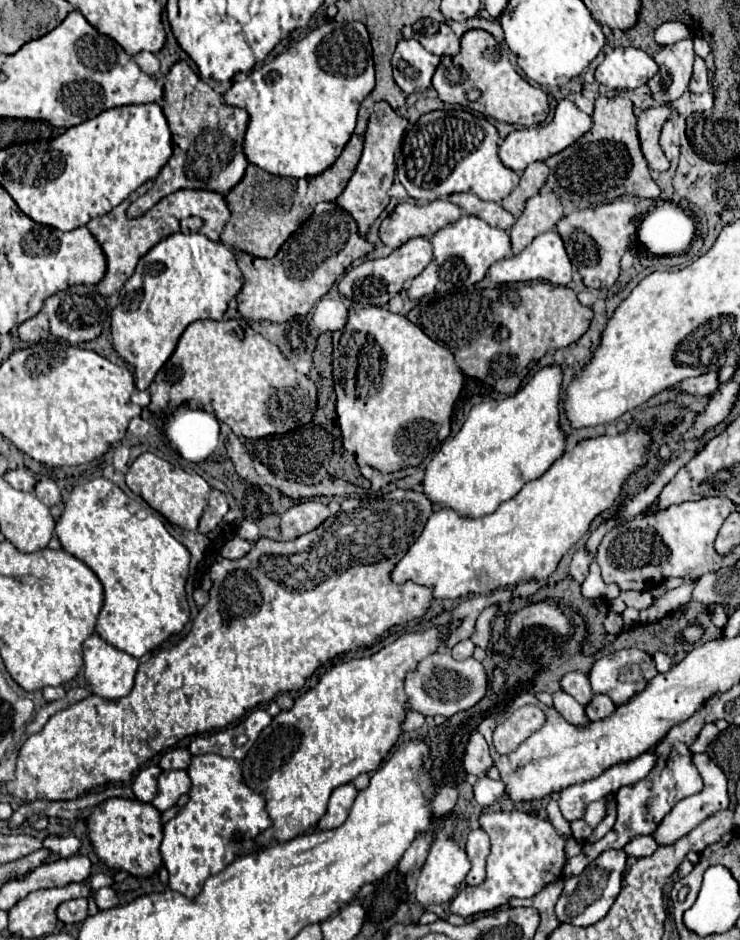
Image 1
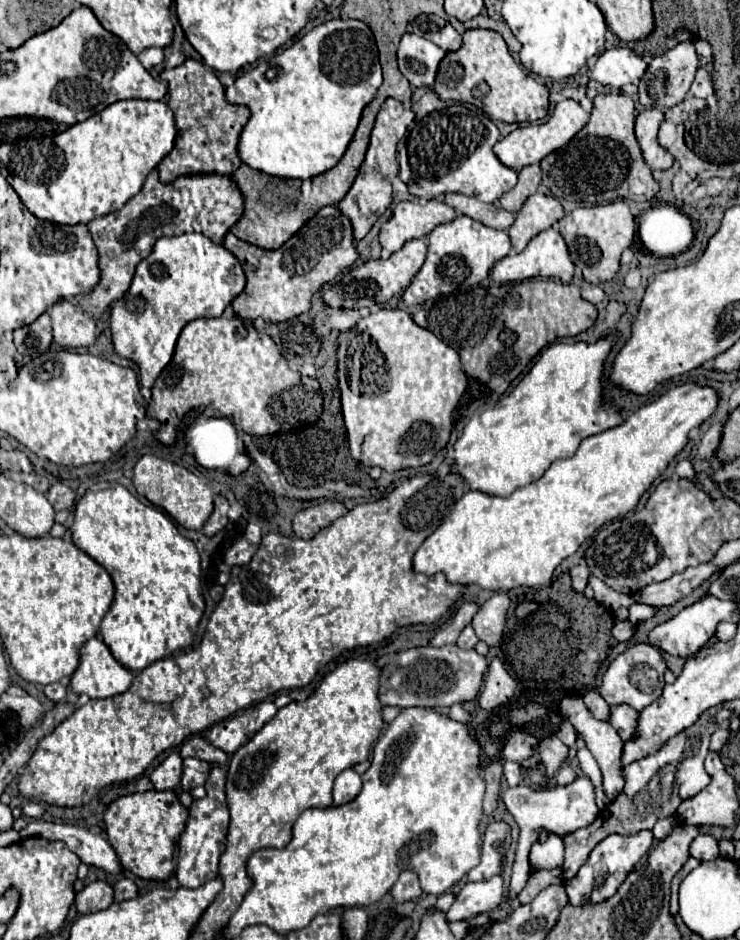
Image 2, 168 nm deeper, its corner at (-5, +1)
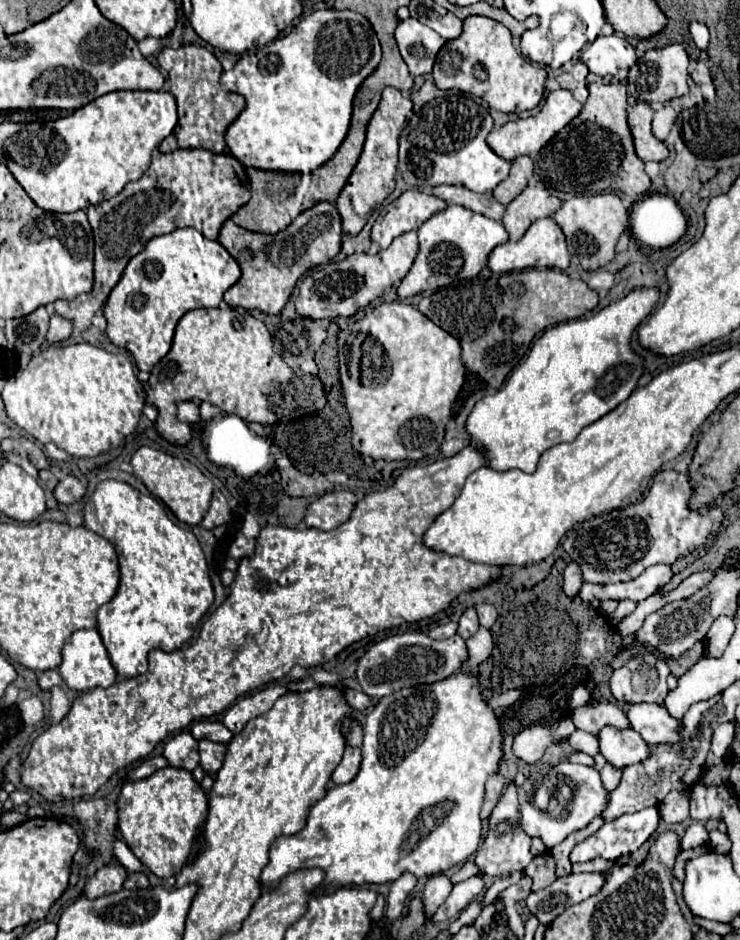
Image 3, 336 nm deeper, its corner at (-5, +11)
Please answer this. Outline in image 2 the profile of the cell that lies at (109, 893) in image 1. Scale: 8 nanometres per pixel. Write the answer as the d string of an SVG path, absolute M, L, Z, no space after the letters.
M123 877L119 879L115 885L113 885L113 891L115 891L115 903L121 903L121 901L127 901L127 899L133 899L137 897L137 887L131 879Z

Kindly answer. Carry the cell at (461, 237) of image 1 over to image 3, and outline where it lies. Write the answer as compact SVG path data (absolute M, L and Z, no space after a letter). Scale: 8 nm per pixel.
M447 205L447 209L429 217L417 229L417 235L419 235L419 253L415 257L413 267L397 287L397 297L401 301L429 289L451 285L453 279L475 277L487 265L489 253L497 245L507 241L507 231L501 221L473 213L461 205Z

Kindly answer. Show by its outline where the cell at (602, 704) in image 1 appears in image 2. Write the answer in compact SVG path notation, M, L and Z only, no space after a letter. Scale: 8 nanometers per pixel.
M617 705L611 709L611 715L609 715L609 723L615 727L615 731L621 735L621 739L631 739L631 735L635 733L635 727L637 727L637 711L629 705Z

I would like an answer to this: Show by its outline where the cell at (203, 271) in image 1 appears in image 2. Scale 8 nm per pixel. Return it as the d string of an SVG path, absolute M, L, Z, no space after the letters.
M183 233L177 237L157 239L153 253L137 265L133 283L123 301L111 309L111 335L113 347L119 357L131 359L139 365L139 381L143 387L153 387L163 367L171 361L181 329L197 317L221 317L225 307L245 289L245 273L237 257L223 245L215 245L201 233Z

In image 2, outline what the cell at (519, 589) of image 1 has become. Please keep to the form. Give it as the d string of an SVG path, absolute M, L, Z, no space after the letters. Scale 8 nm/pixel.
M495 593L489 597L479 613L473 617L473 629L477 637L487 643L489 647L499 645L501 635L503 635L503 625L505 625L505 615L511 605L511 599L507 593Z

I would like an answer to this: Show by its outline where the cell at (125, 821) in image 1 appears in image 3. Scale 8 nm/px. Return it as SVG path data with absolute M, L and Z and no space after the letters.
M165 767L151 777L123 785L117 801L119 831L141 863L157 877L169 879L177 875L193 849L193 841L201 833L207 817L207 795L193 779L191 771Z

